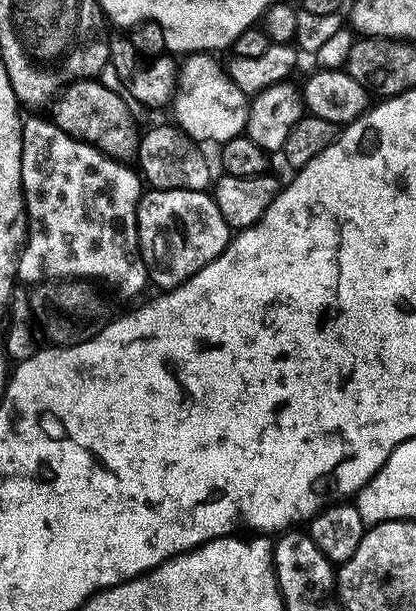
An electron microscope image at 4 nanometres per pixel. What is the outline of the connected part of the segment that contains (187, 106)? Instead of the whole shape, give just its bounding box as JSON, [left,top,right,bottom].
[174,53,249,145]

